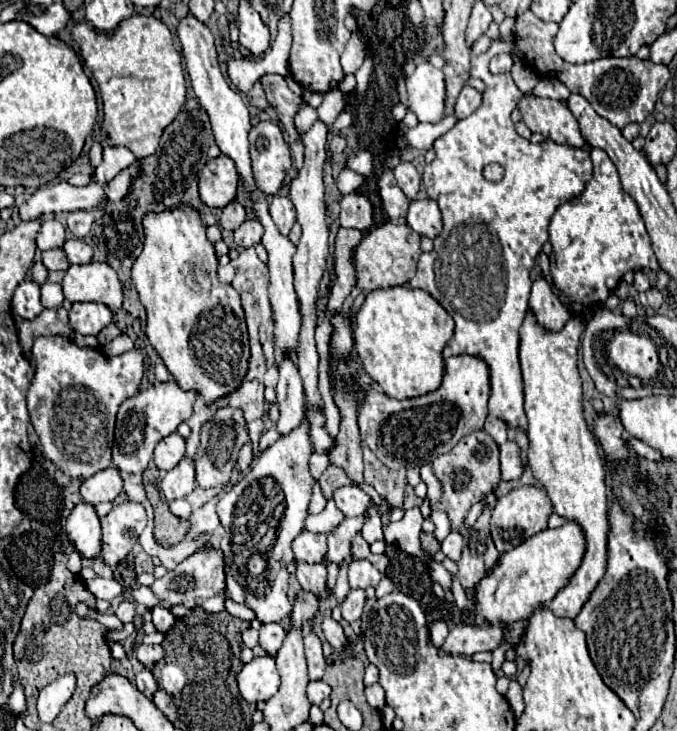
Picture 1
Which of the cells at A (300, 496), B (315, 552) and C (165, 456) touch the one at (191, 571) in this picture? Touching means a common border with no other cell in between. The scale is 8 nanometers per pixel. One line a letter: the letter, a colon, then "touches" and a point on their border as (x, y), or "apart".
A: touches (224, 572)
B: apart
C: apart

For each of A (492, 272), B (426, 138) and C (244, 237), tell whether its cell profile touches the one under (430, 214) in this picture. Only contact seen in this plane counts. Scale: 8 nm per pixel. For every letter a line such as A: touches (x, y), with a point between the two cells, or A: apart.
A: touches (440, 213)
B: apart
C: apart

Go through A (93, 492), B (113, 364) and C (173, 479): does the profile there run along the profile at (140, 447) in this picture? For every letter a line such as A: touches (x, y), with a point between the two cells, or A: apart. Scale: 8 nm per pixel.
A: touches (117, 468)
B: touches (114, 424)
C: apart

